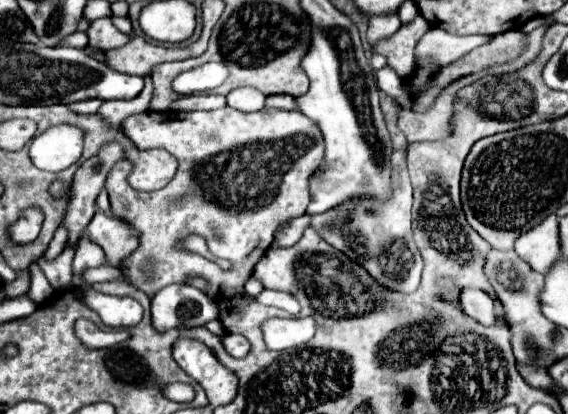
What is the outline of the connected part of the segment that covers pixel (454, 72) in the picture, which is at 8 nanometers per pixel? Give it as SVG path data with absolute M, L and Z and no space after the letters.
M505 32L505 34L497 34L493 36L487 44L471 50L469 54L465 54L463 58L443 66L434 79L431 87L419 94L412 108L416 112L424 112L437 98L441 88L447 86L447 82L453 82L465 74L471 72L479 72L487 66L499 64L509 60L509 56L513 58L515 54L521 52L521 40L523 40L523 32Z

